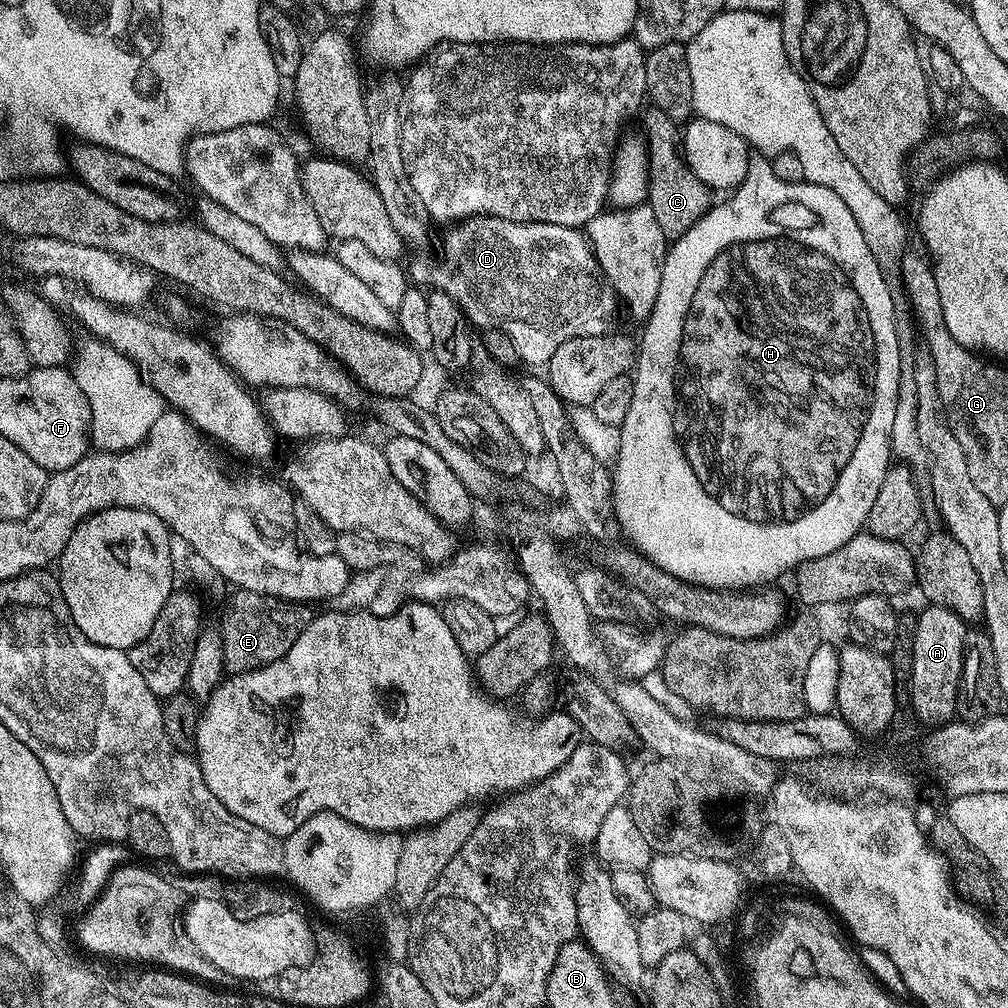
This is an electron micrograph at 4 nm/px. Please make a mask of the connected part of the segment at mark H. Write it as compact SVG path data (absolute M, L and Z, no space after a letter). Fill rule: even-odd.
M756 154L748 161L748 173L738 187L731 193L729 200L713 203L709 212L704 215L698 223L690 226L690 230L686 230L686 234L675 237L671 241L668 254L664 258L664 269L662 270L662 282L658 286L658 298L654 302L654 310L648 315L646 323L643 325L644 337L638 340L638 355L636 358L636 366L634 369L634 398L630 402L630 414L626 414L626 418L619 426L620 430L620 453L614 465L612 472L612 491L616 498L616 517L620 522L620 526L625 537L629 536L631 543L635 545L641 556L645 556L652 563L656 564L662 570L666 570L670 574L674 574L674 578L684 580L687 584L700 584L704 588L718 588L721 590L752 590L755 584L768 584L771 580L779 578L783 572L791 573L799 564L806 562L810 558L822 558L822 554L830 554L834 550L838 550L838 546L842 546L846 542L850 542L850 538L854 538L862 531L868 523L868 515L874 506L874 498L878 498L878 490L882 486L882 478L886 478L890 461L893 459L892 450L892 427L894 426L894 410L898 406L898 386L900 385L900 339L896 333L896 307L892 301L893 289L888 288L888 284L884 281L884 272L880 269L880 264L876 261L873 245L868 243L868 239L861 232L858 222L854 218L854 214L846 206L846 202L842 202L842 198L838 198L838 194L834 194L834 190L830 190L821 184L810 184L807 182L782 182L782 178L778 178L778 174L774 174L772 162L769 157L763 154ZM764 238L778 238L778 242L764 242ZM744 242L758 244L758 246L750 246L746 252L746 258L750 262L750 266L756 268L756 272L760 272L762 280L738 280L736 286L732 286L732 282L726 284L726 280L716 280L714 282L714 274L712 274L712 262L714 262L714 254L724 246L730 244L732 246L740 246ZM836 260L852 260L852 280L846 273L840 269L840 264Z

